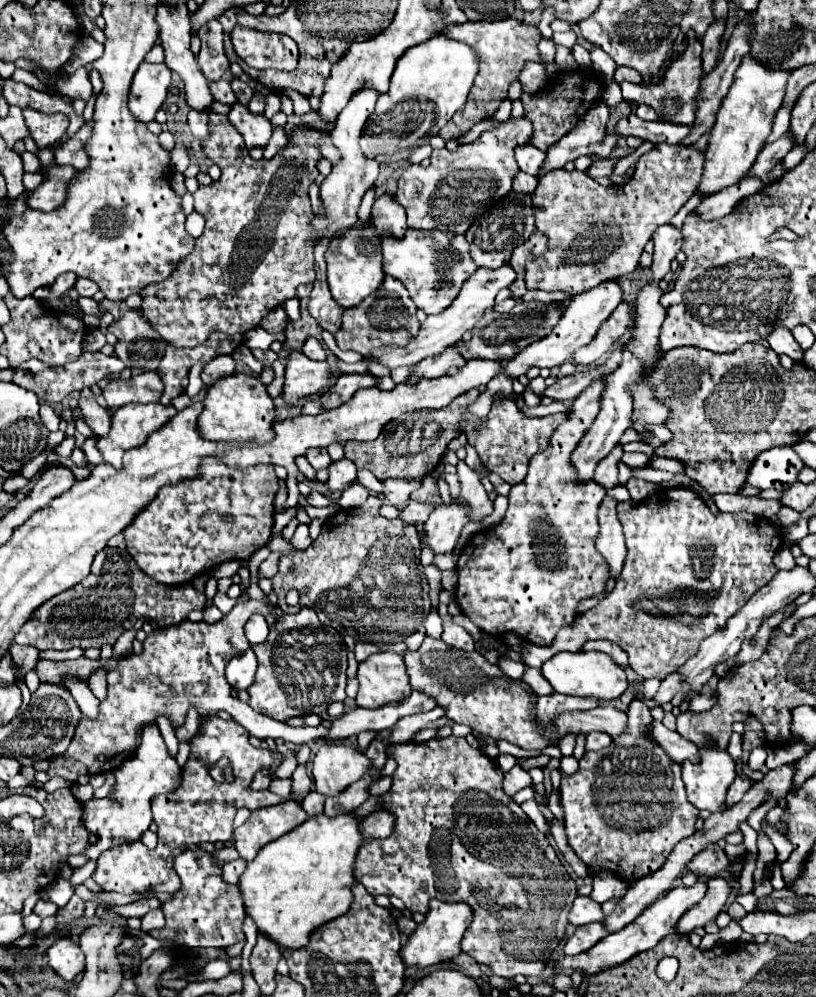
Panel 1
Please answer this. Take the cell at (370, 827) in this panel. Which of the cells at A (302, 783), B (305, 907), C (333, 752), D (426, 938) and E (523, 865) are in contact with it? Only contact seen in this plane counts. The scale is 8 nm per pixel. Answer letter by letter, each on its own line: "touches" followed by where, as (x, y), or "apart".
A: apart
B: touches (360, 830)
C: apart
D: apart
E: touches (392, 828)

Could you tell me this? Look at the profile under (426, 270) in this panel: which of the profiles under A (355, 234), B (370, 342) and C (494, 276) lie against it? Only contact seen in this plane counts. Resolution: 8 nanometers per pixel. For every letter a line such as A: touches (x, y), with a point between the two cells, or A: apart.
A: touches (382, 257)
B: touches (405, 288)
C: touches (455, 297)

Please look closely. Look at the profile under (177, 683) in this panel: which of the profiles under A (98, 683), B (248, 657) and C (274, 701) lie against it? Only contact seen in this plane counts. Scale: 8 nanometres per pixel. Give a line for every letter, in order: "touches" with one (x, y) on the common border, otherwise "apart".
A: touches (105, 680)
B: touches (228, 662)
C: touches (264, 714)

